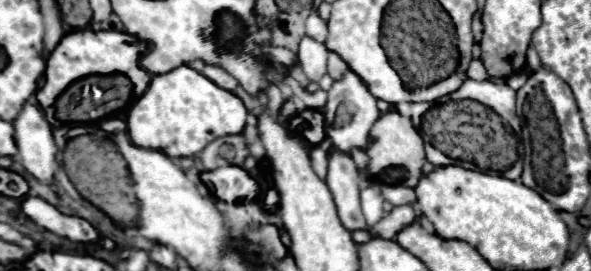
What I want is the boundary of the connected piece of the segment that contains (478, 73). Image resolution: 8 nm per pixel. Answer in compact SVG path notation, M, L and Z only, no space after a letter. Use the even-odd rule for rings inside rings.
M472 60L472 62L470 62L470 66L468 66L468 70L466 70L466 76L472 78L472 80L486 80L486 78L488 78L488 76L486 76L486 70L484 70L484 66L482 66L480 60Z

